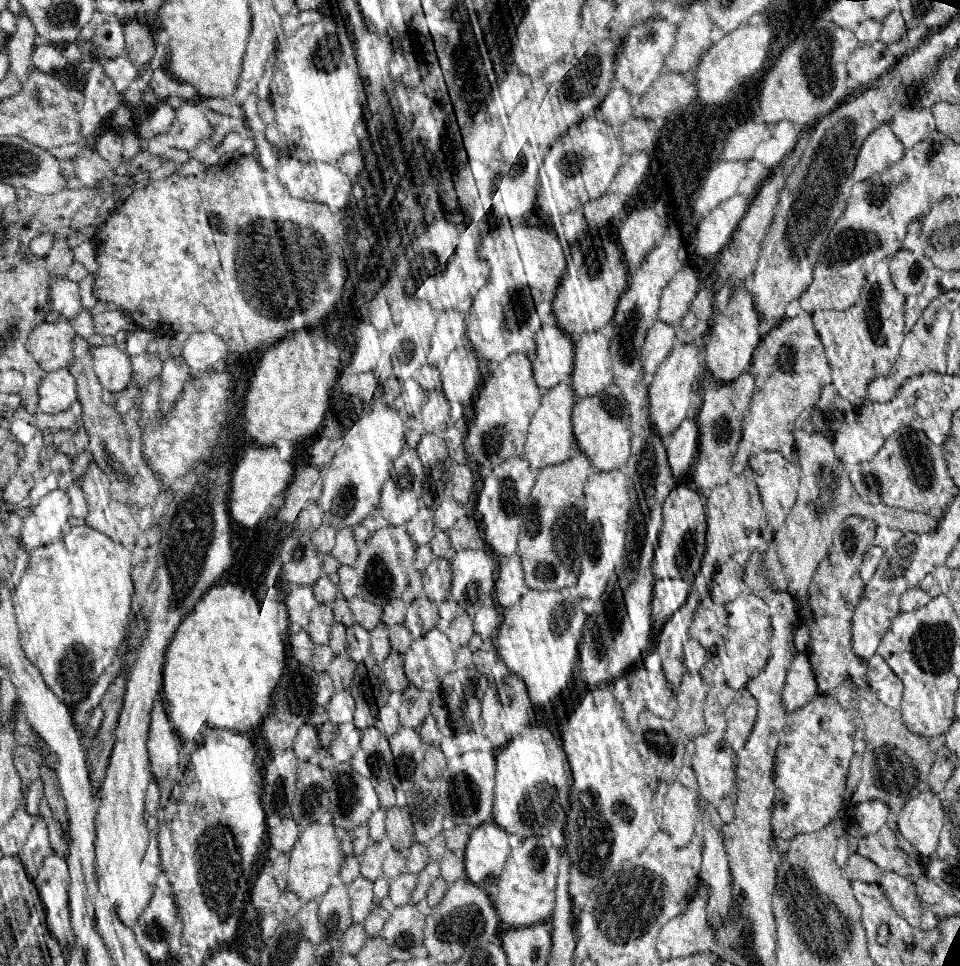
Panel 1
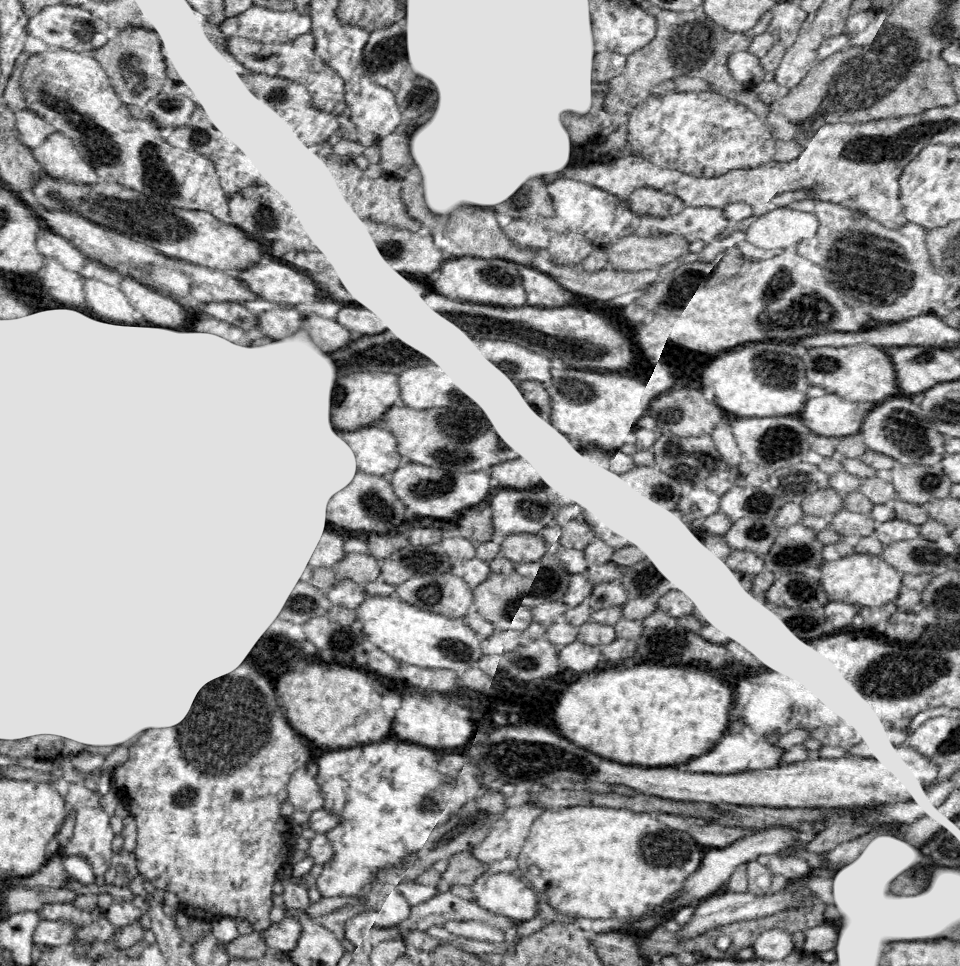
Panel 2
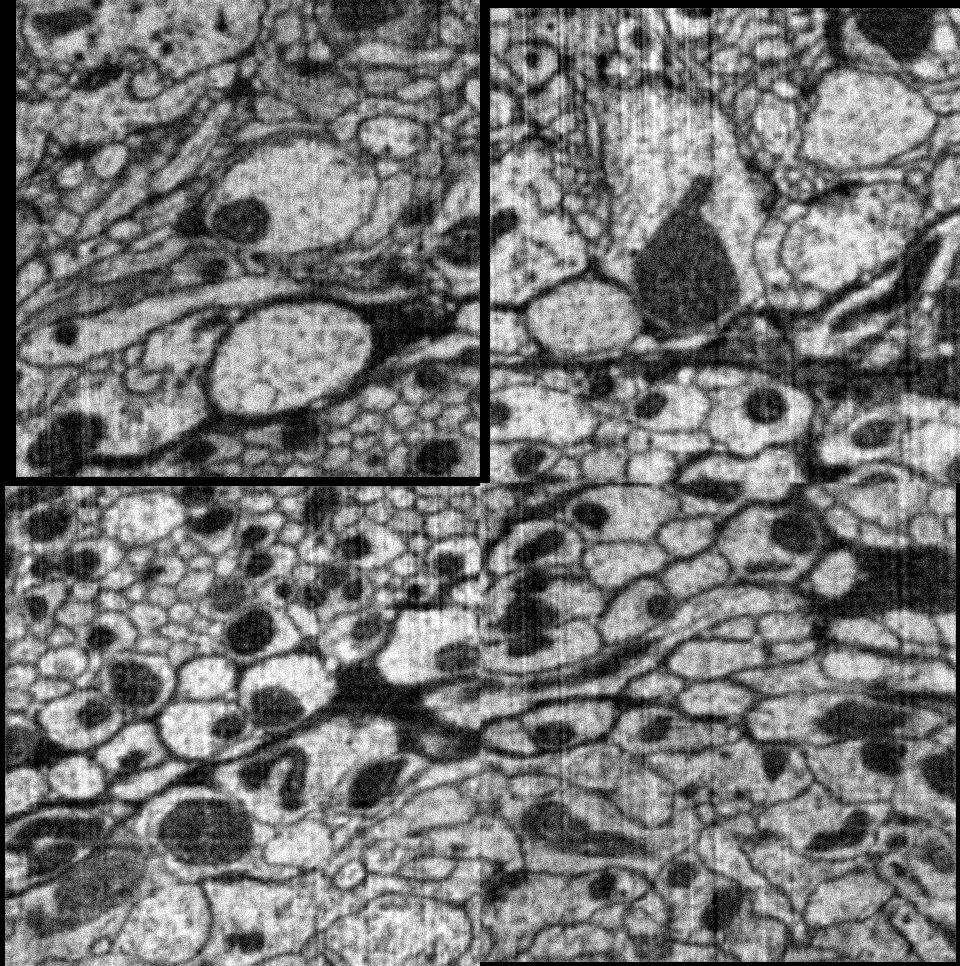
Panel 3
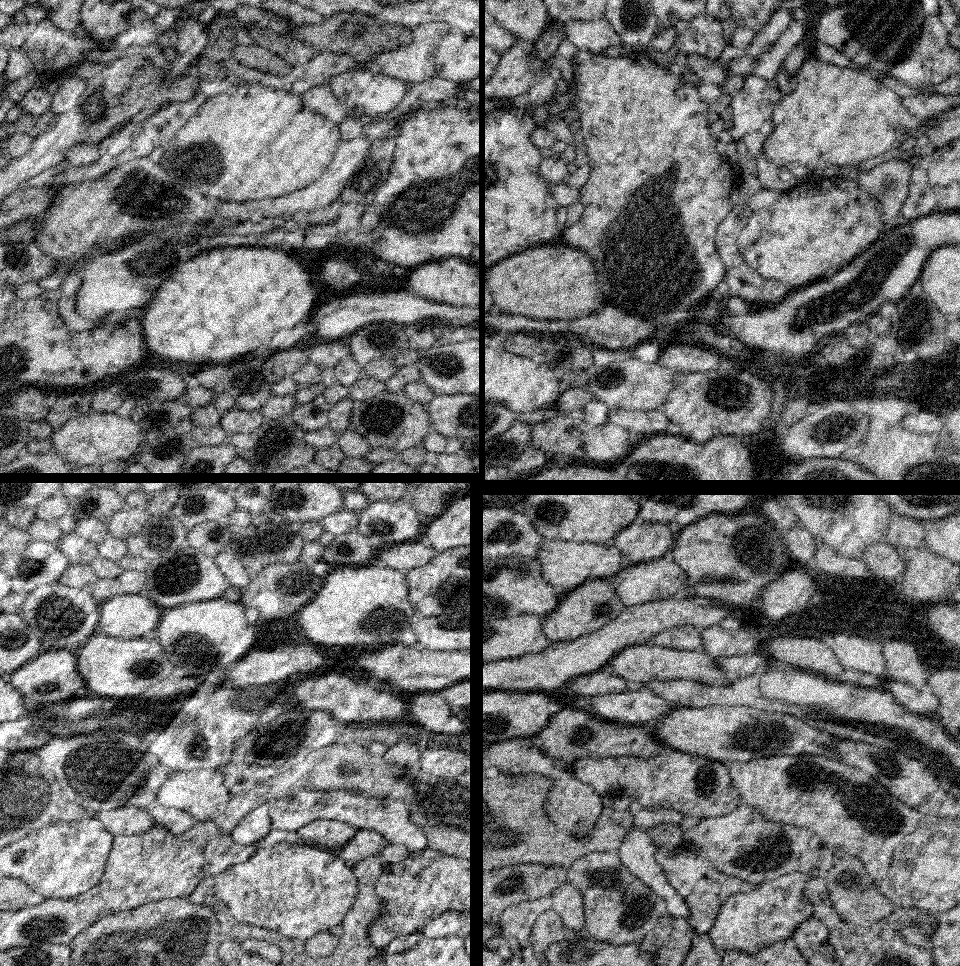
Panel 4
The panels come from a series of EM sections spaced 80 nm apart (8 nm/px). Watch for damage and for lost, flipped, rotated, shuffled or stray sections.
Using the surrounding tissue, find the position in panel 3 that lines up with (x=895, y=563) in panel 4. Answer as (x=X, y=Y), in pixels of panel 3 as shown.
(x=947, y=535)

